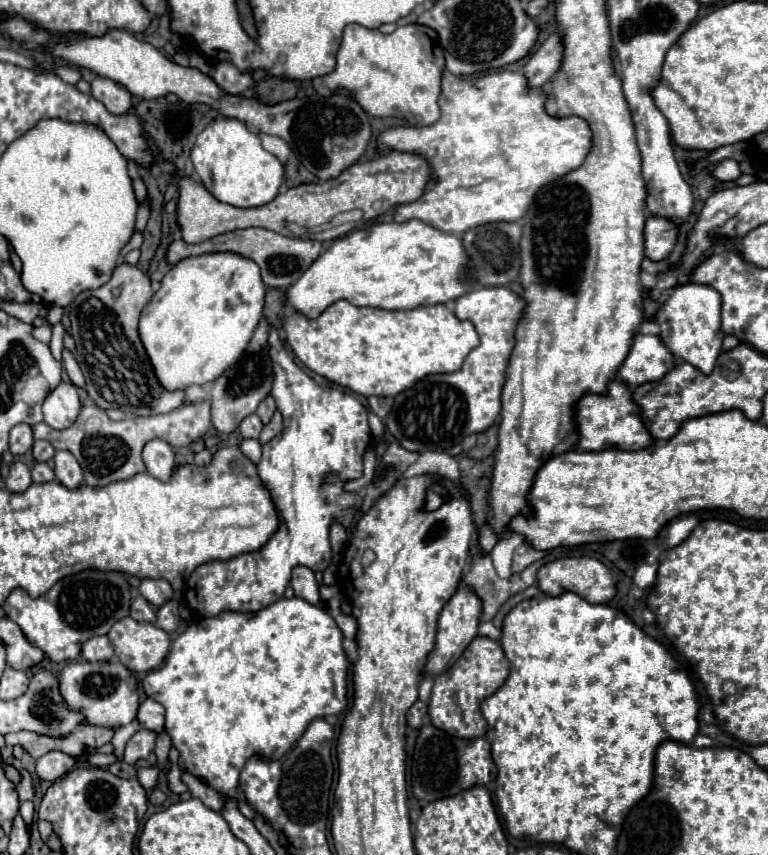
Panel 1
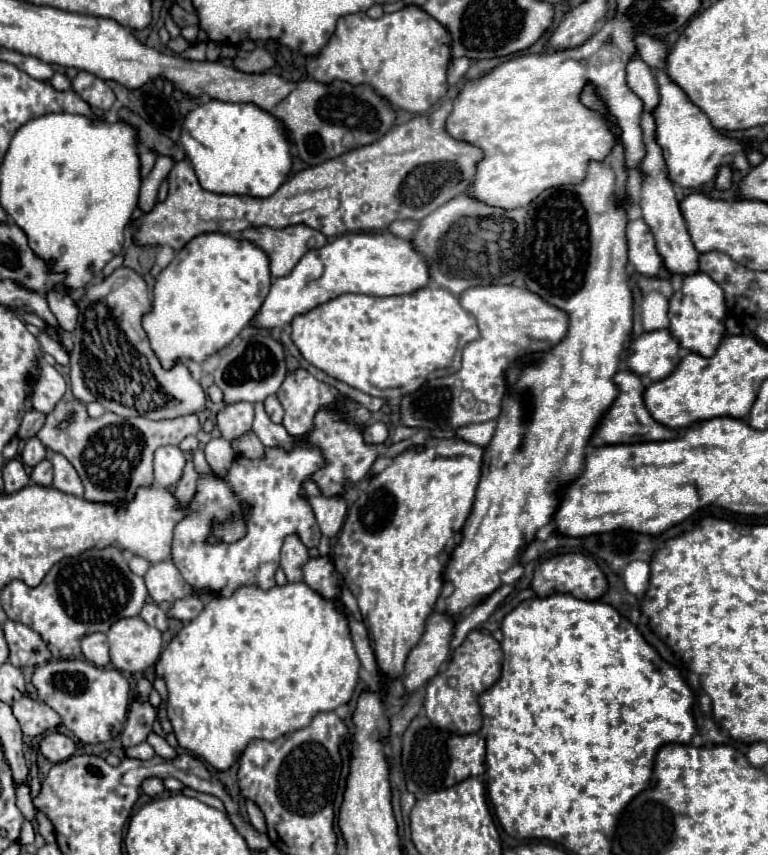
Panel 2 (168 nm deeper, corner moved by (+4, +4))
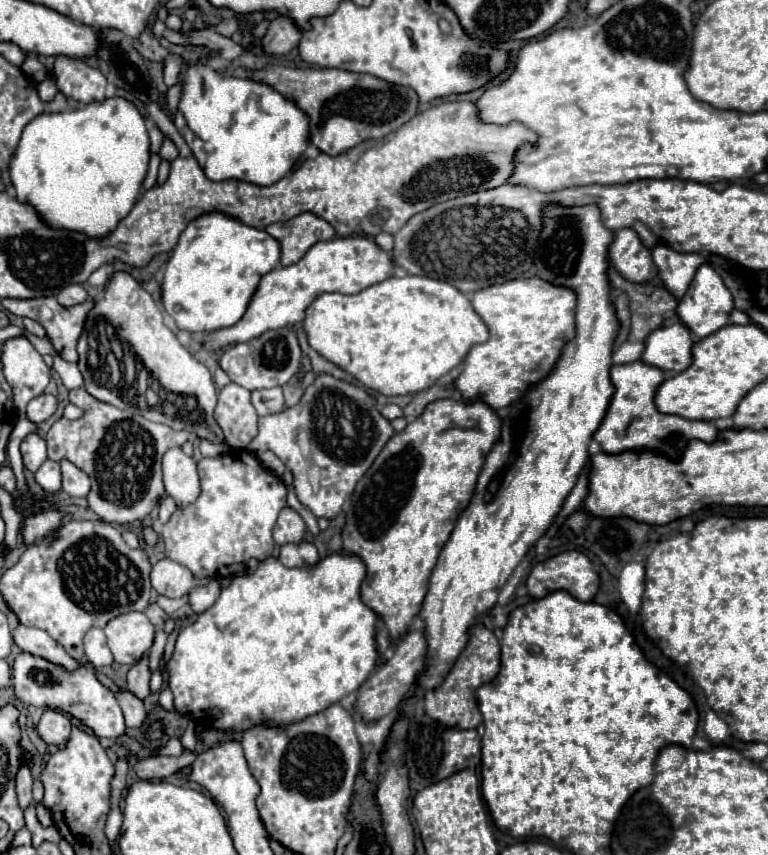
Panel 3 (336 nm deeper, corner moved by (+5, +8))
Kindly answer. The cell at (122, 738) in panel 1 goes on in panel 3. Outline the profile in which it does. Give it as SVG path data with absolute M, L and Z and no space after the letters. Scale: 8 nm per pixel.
M158 630L156 632L156 638L154 638L154 644L150 648L150 672L156 672L158 670L158 662L160 662L160 656L164 652L164 646L166 646L166 632L164 630Z

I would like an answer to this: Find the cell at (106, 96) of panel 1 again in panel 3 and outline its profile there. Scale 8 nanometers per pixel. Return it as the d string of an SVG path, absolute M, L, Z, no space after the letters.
M58 56L52 72L60 92L76 102L88 104L106 98L106 78L102 78L100 70L90 68L82 60Z

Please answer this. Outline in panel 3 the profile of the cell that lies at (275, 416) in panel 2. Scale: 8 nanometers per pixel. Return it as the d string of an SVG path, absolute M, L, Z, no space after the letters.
M268 388L268 390L254 390L252 404L260 416L276 414L284 410L284 396L282 388Z

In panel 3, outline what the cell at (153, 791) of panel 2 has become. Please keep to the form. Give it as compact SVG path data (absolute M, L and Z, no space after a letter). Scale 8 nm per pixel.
M198 740L198 746L196 746L196 752L190 754L184 750L184 754L180 758L166 758L166 756L150 756L150 758L144 758L140 760L134 770L138 774L140 780L164 780L168 776L172 776L174 772L178 772L180 768L188 766L194 762L194 758L202 752L202 744Z

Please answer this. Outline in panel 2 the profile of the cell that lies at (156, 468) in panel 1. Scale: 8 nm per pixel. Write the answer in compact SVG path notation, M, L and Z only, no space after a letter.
M163 446L155 452L155 484L161 488L175 486L185 468L185 454L177 446Z

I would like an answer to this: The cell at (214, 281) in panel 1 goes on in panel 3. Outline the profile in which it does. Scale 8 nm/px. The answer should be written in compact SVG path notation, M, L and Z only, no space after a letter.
M220 212L192 220L182 232L162 280L162 304L186 332L214 332L234 326L246 312L260 276L280 262L280 244L266 232L250 228Z

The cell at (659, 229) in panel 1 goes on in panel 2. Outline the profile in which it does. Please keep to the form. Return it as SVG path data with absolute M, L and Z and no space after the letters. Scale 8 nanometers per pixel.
M639 218L635 222L627 224L627 248L629 248L629 264L635 268L635 272L655 278L663 266L657 250L651 230L647 230L647 224Z

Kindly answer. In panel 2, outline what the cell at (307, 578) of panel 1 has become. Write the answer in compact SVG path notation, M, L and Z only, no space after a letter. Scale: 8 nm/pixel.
M289 534L283 542L283 550L281 550L281 568L287 576L289 582L301 582L303 574L299 574L299 566L303 566L303 562L307 562L309 554L305 544L299 540L297 534Z

